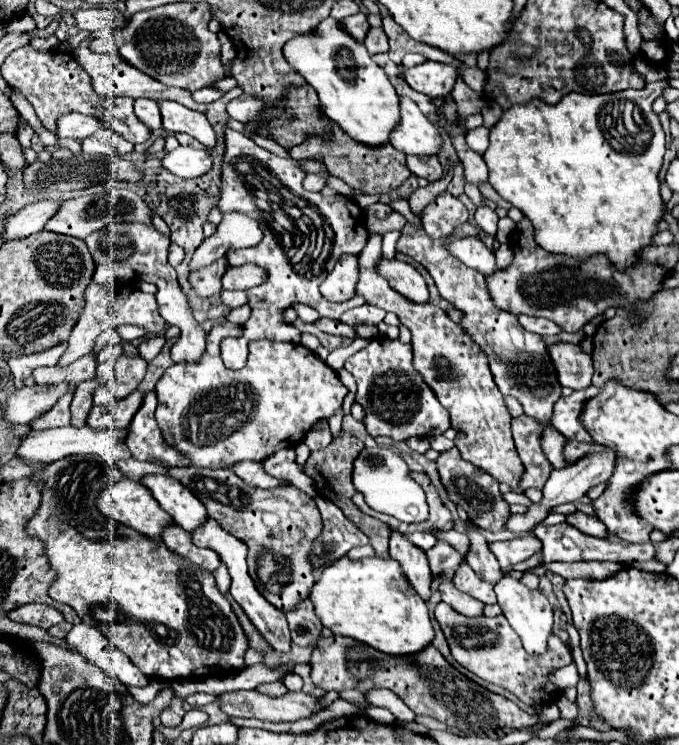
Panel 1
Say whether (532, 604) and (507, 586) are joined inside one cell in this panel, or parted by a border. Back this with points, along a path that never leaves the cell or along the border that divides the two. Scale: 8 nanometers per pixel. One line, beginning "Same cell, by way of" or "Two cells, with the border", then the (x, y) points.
Same cell, by way of (524, 605)

